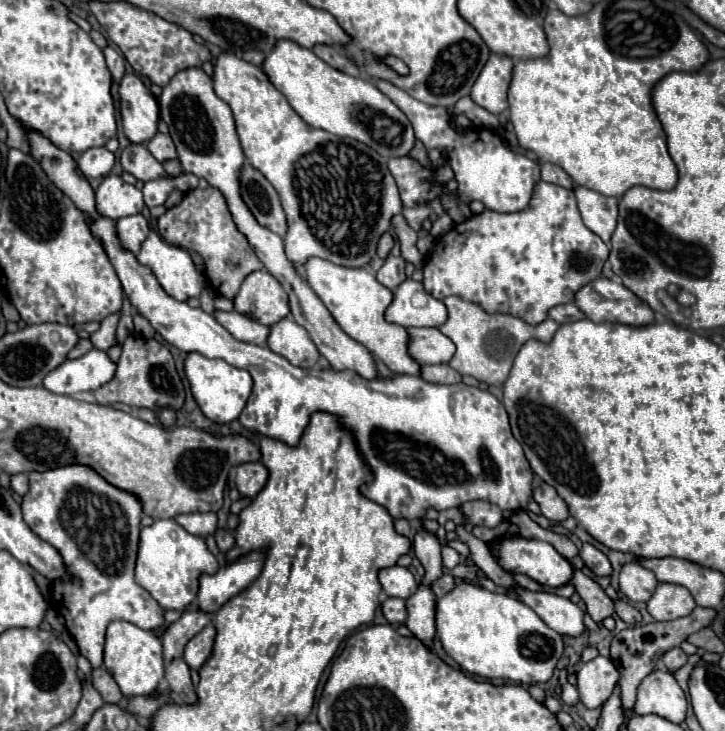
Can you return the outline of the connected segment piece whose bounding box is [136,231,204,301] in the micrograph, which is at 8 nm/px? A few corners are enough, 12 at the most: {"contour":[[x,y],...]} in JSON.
{"contour":[[152,231],[136,259],[170,297],[200,297],[204,277],[186,249]]}

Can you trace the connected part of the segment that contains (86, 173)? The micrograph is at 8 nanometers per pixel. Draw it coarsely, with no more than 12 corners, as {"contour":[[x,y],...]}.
{"contour":[[88,149],[76,159],[84,179],[108,175],[114,153]]}

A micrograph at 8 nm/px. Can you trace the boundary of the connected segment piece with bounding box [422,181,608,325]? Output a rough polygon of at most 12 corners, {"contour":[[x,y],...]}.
{"contour":[[574,193],[454,225],[422,285],[532,325],[598,279]]}

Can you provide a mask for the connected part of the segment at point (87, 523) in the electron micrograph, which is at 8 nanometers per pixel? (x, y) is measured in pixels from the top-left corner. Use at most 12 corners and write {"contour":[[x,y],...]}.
{"contour":[[84,465],[28,473],[58,549],[52,603],[100,667],[110,621],[164,609],[134,581],[142,503]]}

